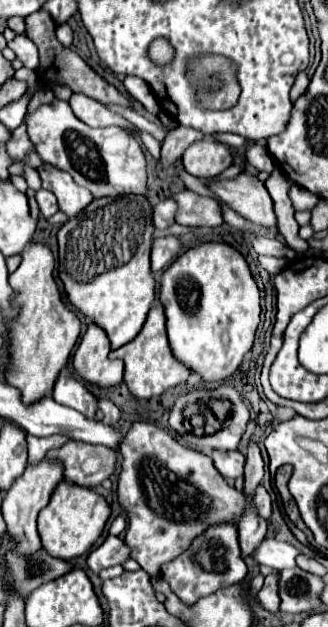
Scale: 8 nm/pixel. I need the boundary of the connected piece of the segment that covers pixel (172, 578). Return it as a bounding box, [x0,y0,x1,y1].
[162,525,248,605]

